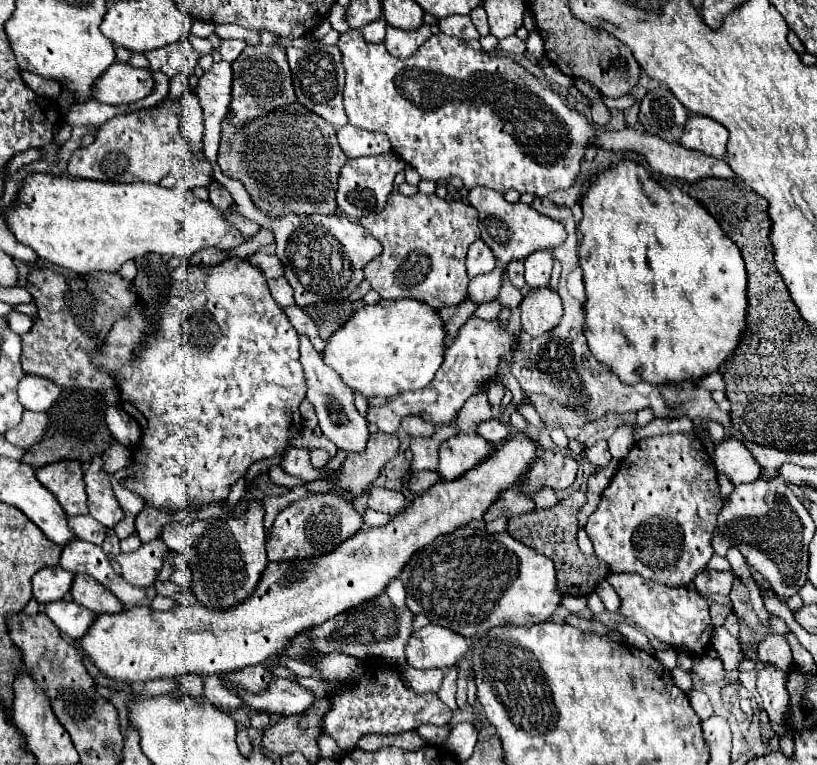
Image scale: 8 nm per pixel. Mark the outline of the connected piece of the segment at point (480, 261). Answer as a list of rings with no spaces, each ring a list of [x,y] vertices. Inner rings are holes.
[[[477,240],[469,246],[469,252],[467,252],[467,274],[473,278],[477,274],[487,274],[495,268],[497,264],[497,258],[491,254],[489,246],[483,242],[483,240]]]

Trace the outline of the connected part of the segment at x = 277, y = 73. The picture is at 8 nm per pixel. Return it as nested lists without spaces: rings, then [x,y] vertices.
[[[247,46],[237,60],[233,62],[233,100],[231,112],[235,116],[235,126],[241,126],[247,118],[255,118],[259,114],[267,114],[267,110],[275,110],[279,106],[295,102],[291,72],[285,56],[285,48],[281,46]]]

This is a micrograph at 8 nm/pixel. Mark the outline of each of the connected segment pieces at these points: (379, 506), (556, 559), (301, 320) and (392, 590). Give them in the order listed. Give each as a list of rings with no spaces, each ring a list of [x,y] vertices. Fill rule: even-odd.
[[[371,486],[369,488],[369,508],[395,516],[407,508],[407,500],[399,490]]]
[[[575,490],[569,496],[561,498],[553,508],[547,510],[531,510],[527,514],[519,514],[507,520],[507,532],[523,542],[525,546],[533,546],[541,554],[549,556],[555,564],[557,570],[557,580],[559,580],[559,590],[563,594],[573,594],[573,596],[585,596],[595,590],[599,580],[607,578],[609,566],[593,556],[585,556],[579,546],[577,546],[577,514],[581,506],[585,504],[585,492]]]
[[[289,306],[289,308],[285,308],[283,312],[287,314],[287,318],[289,318],[289,322],[293,324],[293,328],[295,328],[297,332],[305,332],[305,336],[311,340],[313,348],[323,354],[325,342],[319,338],[319,332],[317,332],[317,326],[313,324],[313,320],[311,320],[299,306]]]
[[[399,578],[391,580],[391,584],[385,588],[385,594],[391,598],[391,602],[395,602],[397,606],[405,606],[405,590],[403,584],[399,582]]]

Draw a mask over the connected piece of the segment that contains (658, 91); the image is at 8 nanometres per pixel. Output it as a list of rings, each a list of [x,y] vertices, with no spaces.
[[[667,86],[649,90],[639,104],[639,122],[645,132],[667,142],[679,142],[687,114],[687,108],[677,102]]]

